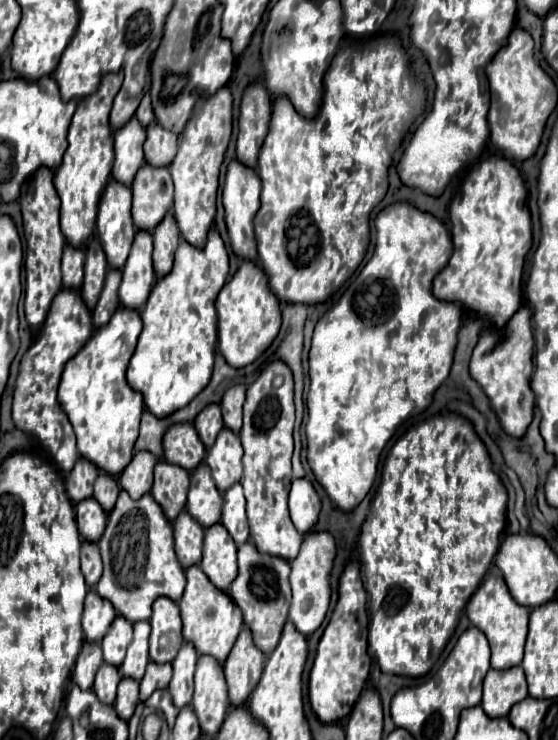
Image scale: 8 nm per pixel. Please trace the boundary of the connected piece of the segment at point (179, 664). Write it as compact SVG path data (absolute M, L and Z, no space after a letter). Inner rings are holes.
M185 642L177 658L173 660L173 678L169 682L169 694L175 708L183 708L191 704L195 664L197 664L197 652L189 642Z

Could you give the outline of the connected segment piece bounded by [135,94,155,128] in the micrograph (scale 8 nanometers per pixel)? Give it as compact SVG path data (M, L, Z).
M149 94L143 96L143 100L141 100L135 116L139 118L139 122L141 122L143 128L147 128L151 122L155 122L155 114L153 114L153 108L151 108L151 98L149 98Z

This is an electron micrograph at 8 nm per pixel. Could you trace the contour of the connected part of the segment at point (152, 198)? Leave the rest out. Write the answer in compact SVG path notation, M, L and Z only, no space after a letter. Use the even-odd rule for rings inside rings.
M145 164L137 172L131 190L135 228L153 232L173 206L173 182L169 170Z

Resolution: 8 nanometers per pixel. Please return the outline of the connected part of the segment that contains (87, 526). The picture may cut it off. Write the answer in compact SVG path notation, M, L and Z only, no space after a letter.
M87 498L75 506L75 520L85 542L99 542L103 536L103 526L107 526L107 514L95 498Z

